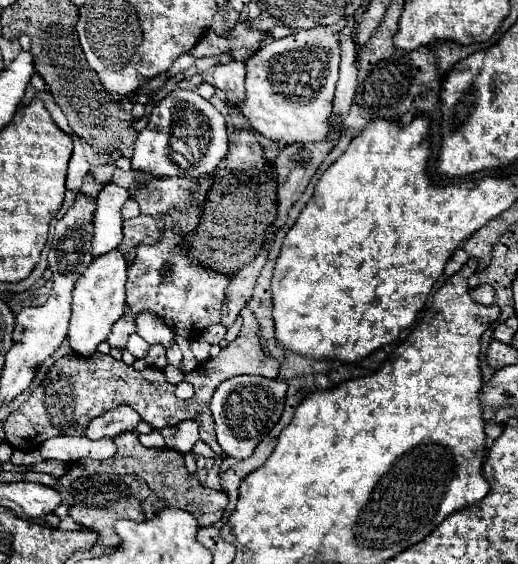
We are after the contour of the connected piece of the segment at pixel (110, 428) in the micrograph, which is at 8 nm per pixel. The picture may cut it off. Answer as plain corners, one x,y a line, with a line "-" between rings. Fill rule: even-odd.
118,406
118,408
110,410
110,412
94,418
88,424
84,436
90,438
90,440
98,440
102,436
116,438
116,436
120,436
124,432
136,430
138,422
140,422
138,412
134,412
130,406

